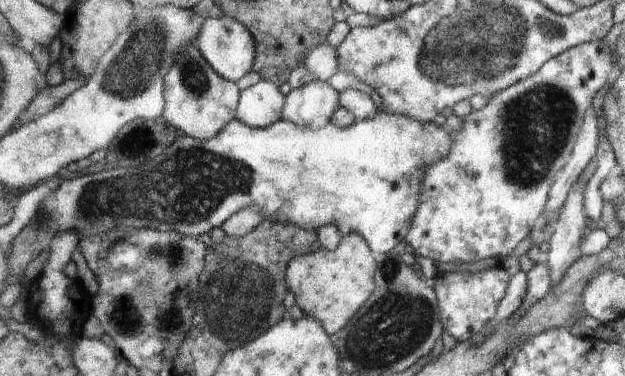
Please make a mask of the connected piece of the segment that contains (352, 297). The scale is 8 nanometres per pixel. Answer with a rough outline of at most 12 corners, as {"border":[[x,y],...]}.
{"border":[[368,243],[299,254],[292,303],[337,333],[374,293]]}

